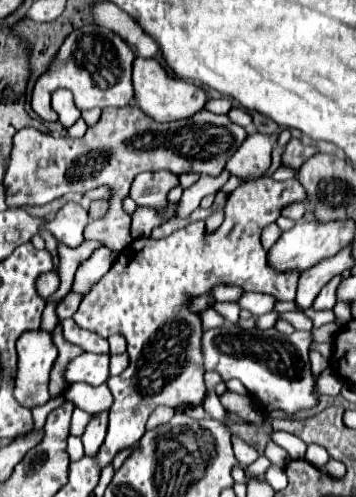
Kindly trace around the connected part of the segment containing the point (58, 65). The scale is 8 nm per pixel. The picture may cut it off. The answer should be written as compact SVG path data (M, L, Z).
M85 25L81 29L75 29L61 45L57 59L53 61L49 71L37 79L31 99L33 111L43 121L57 121L57 113L51 107L51 93L59 87L73 91L75 105L81 111L93 107L127 107L135 101L131 87L133 61L135 53L131 51L131 47L111 29L99 25Z

